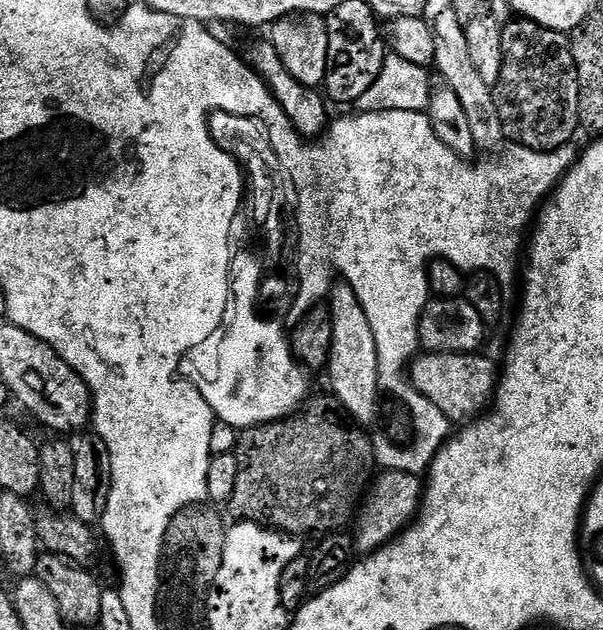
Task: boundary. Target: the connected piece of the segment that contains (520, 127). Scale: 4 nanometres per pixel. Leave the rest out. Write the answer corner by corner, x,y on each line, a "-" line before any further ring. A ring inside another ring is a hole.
522,16
514,20
501,26
501,76
493,88
503,136
524,150
556,150
568,145
575,130
580,129
579,81
571,59
571,43
564,31
550,30

